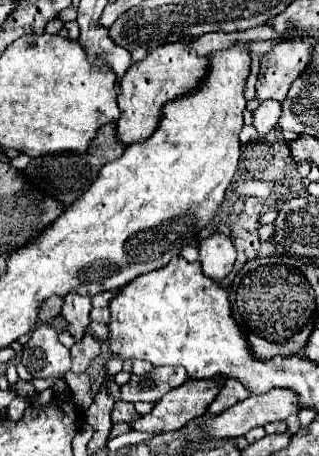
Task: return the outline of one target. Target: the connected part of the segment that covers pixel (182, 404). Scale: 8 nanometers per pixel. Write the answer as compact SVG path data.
M188 379L184 385L180 385L178 389L168 391L168 395L164 395L160 401L154 403L152 411L146 415L140 415L136 421L132 423L118 423L112 427L110 437L122 435L126 431L146 431L146 433L170 433L176 429L182 429L186 423L190 423L196 417L202 417L208 409L208 403L214 399L214 395L218 395L220 387L222 387L224 379L204 379L204 381L196 381L196 379Z

